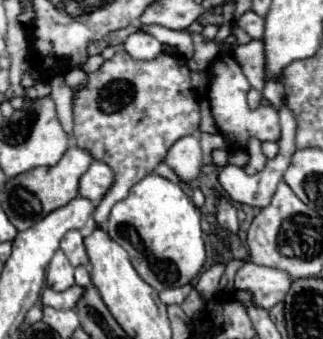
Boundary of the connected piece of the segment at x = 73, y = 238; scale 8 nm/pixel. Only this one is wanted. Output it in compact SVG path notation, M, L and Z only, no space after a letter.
M70 230L62 242L60 242L60 248L64 250L66 258L70 260L72 266L80 266L80 264L88 264L88 254L86 254L86 248L84 248L84 236L80 230Z

